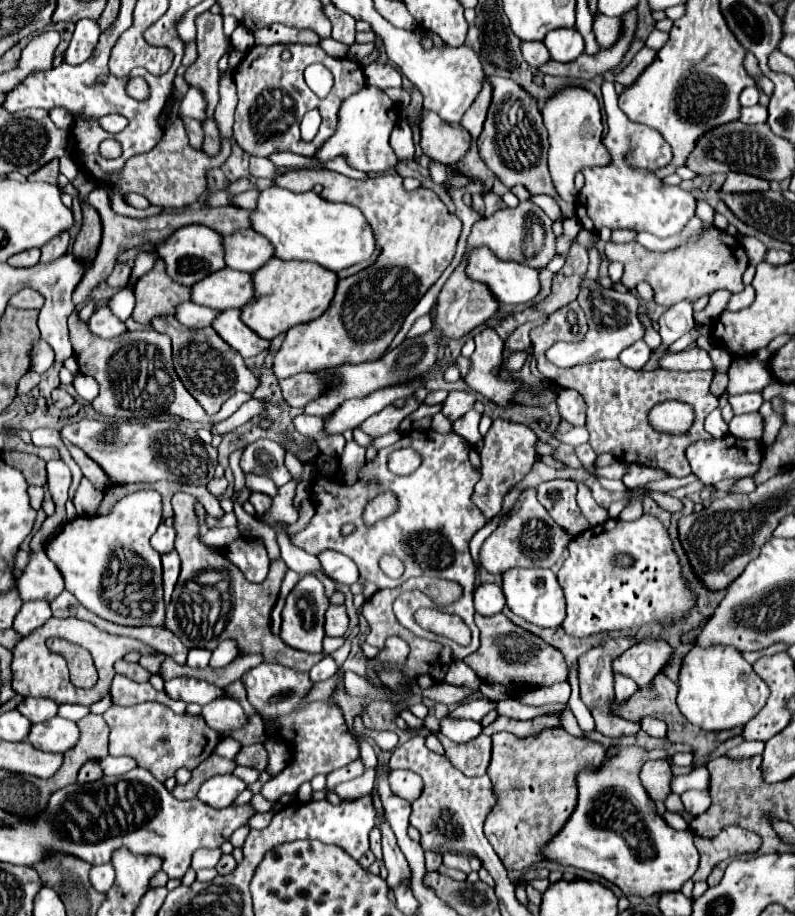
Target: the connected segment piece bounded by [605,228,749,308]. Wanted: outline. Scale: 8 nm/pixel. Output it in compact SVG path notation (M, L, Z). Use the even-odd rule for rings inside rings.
M717 228L709 230L699 242L681 246L671 252L651 252L637 242L631 244L607 242L605 256L609 262L621 262L625 266L621 284L627 290L633 290L639 282L647 282L653 288L653 300L665 308L685 298L695 302L703 294L711 294L715 290L741 292L743 290L741 276L749 264L741 242L735 236L729 236L727 232Z

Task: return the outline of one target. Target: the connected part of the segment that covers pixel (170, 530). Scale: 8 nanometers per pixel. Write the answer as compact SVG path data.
M159 524L157 532L153 534L151 538L151 546L159 552L159 554L167 554L175 548L175 538L177 538L177 532L173 526L167 526L167 524Z

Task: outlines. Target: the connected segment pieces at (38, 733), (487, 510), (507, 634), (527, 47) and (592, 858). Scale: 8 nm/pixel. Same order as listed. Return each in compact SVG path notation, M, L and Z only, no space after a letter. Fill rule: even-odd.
M65 718L45 720L41 724L31 724L27 742L43 752L67 752L79 740L79 728L75 722Z
M501 418L493 420L489 432L483 438L483 448L479 450L483 470L481 470L481 480L475 484L475 494L473 494L475 506L483 512L483 516L487 520L491 520L493 516L499 514L503 496L511 490L511 486L515 482L519 482L531 470L535 456L537 456L535 442L537 442L537 436L531 428L527 428L523 424L513 424L513 422L507 422Z
M475 614L475 624L481 630L481 646L477 652L467 656L463 662L487 684L517 684L519 690L543 688L567 680L567 662L563 654L551 644L543 642L535 634L515 626L507 616L481 616Z
M537 40L521 42L521 54L527 60L527 64L533 66L533 68L541 68L545 62L551 60L549 50L545 48L545 44L543 42L537 42Z
M639 746L623 748L615 758L611 758L599 770L585 770L579 776L579 802L563 830L545 846L545 856L553 862L589 870L603 876L611 884L619 886L625 896L651 896L661 892L673 892L683 886L685 880L693 876L699 866L699 854L693 844L691 832L677 832L665 824L665 820L655 812L653 800L647 796L639 782L641 766L649 758L667 758L665 750L645 752Z

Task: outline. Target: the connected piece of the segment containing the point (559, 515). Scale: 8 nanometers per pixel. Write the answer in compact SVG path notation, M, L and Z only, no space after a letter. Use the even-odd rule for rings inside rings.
M551 480L537 486L537 498L549 516L571 536L589 530L587 518L581 514L577 500L577 484L573 480Z

